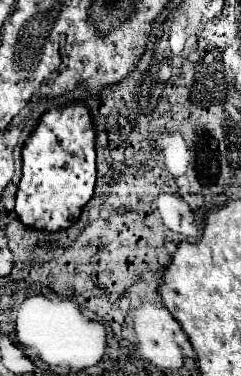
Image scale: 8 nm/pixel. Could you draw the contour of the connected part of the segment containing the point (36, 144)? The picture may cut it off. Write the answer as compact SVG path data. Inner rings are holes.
M76 103L64 109L52 109L46 115L42 115L38 127L32 131L32 135L22 147L24 169L16 191L16 215L22 221L22 225L30 229L44 229L56 233L68 229L74 221L78 221L82 207L92 199L92 191L94 191L94 181L96 181L94 141L96 141L94 123L86 105Z

